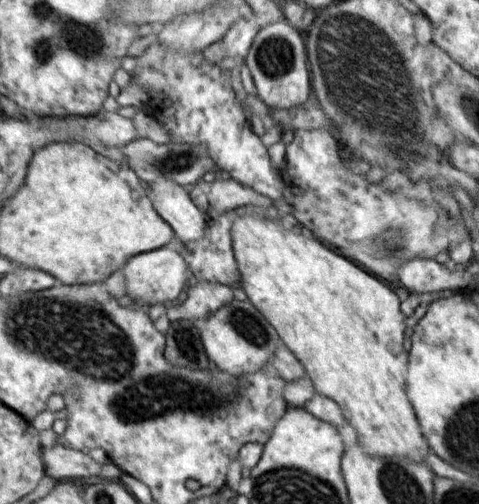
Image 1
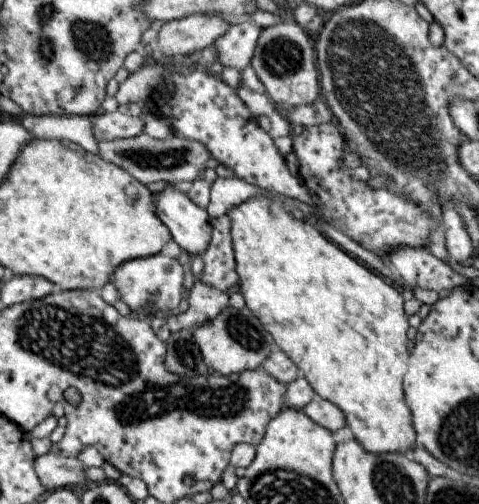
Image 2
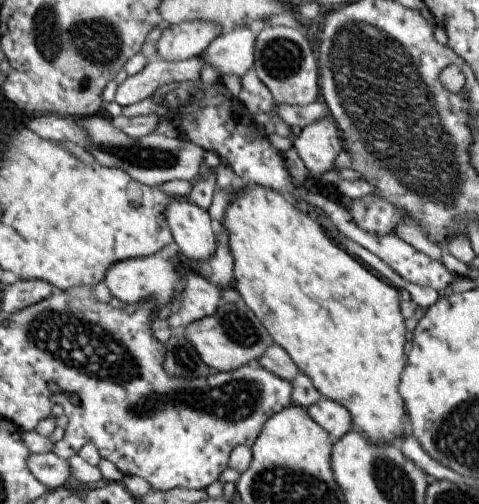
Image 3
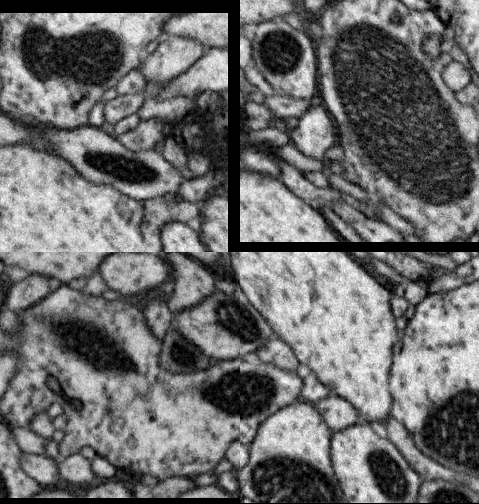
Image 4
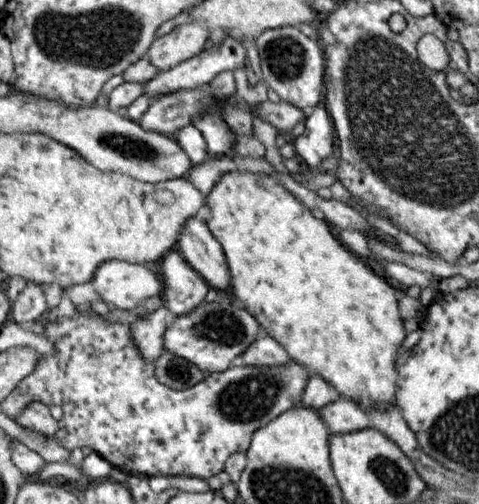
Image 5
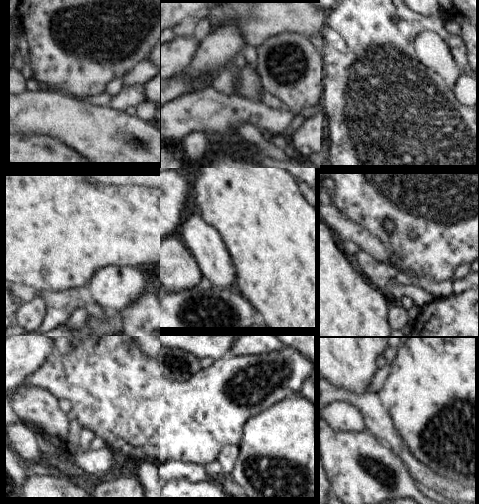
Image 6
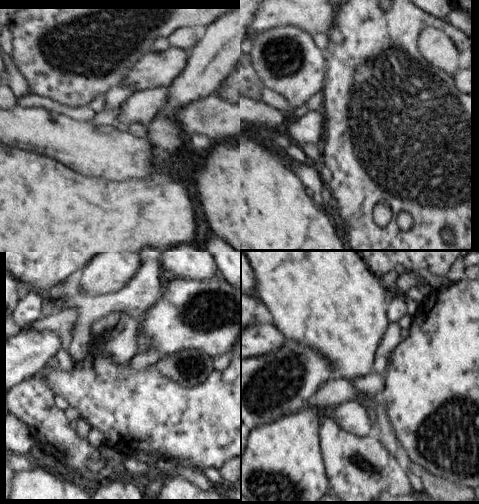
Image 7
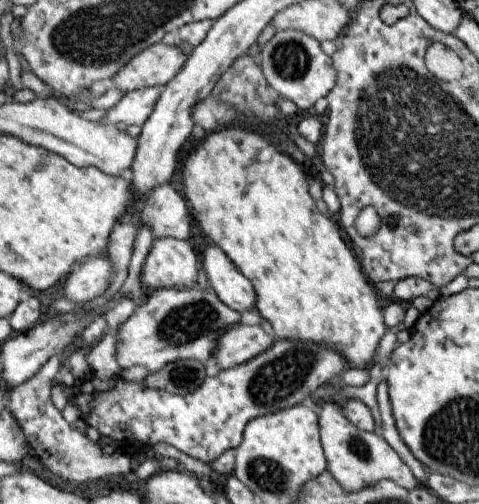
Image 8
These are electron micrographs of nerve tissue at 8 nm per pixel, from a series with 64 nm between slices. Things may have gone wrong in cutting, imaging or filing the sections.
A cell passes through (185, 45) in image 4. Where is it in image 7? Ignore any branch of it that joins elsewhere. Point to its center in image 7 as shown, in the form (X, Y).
(156, 69)

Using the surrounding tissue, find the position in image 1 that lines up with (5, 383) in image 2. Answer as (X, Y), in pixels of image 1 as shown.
(3, 374)

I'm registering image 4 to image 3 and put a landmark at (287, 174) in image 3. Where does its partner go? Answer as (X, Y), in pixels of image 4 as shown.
(285, 167)

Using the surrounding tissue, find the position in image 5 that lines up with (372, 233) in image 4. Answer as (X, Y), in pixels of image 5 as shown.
(376, 239)

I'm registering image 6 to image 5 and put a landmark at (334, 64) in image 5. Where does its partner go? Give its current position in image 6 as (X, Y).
(330, 61)

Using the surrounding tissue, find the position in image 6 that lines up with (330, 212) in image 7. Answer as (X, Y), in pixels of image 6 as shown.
(332, 221)

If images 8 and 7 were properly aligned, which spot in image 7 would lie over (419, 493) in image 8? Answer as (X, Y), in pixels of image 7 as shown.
(411, 496)

